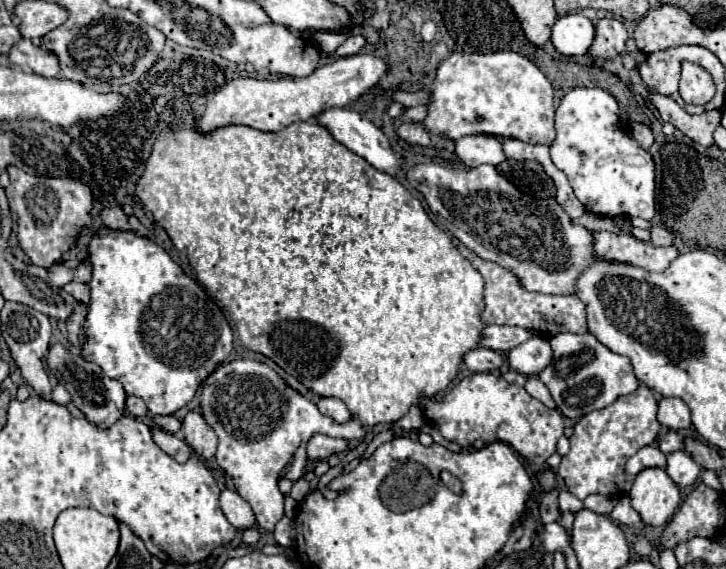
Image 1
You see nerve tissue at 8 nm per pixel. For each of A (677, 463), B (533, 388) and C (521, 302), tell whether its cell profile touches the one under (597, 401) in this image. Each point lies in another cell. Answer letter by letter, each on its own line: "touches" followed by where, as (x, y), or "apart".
A: apart
B: touches (548, 390)
C: touches (569, 332)

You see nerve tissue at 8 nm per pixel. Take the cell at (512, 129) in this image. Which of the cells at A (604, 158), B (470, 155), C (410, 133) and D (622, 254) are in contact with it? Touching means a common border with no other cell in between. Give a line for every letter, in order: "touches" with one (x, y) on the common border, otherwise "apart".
A: touches (554, 127)
B: touches (476, 134)
C: touches (426, 129)
D: apart

